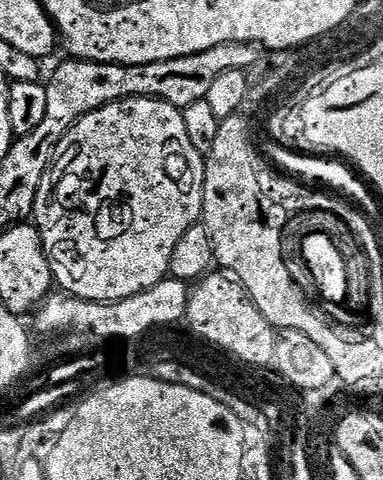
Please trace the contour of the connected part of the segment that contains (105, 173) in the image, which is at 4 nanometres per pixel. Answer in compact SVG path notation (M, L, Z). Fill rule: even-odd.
M132 97L128 101L115 101L77 121L76 126L56 144L52 161L42 179L42 187L38 187L32 212L36 230L44 244L44 253L48 256L52 268L53 282L70 297L86 301L113 302L137 297L139 293L144 293L159 281L165 280L169 276L170 255L174 255L178 239L182 239L188 228L201 220L204 212L205 160L205 154L194 151L194 143L190 143L190 135L186 135L183 112L176 106L153 97Z

